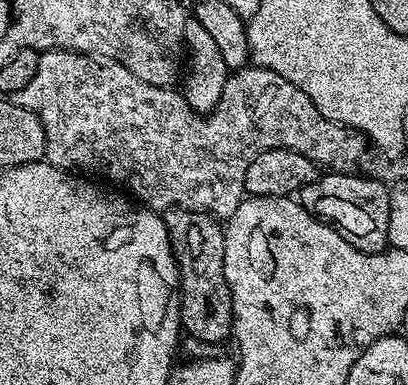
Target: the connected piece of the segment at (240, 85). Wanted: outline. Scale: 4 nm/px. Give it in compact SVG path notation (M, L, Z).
M76 48L71 50L45 50L40 55L38 72L34 72L34 80L30 80L30 84L26 84L26 88L20 90L18 101L26 109L36 111L36 114L42 120L42 128L46 132L44 158L50 165L58 166L65 172L88 172L84 170L93 170L96 174L105 174L110 181L117 182L120 186L125 186L125 188L120 188L127 191L133 199L143 203L149 210L157 212L165 212L164 210L168 209L168 211L171 211L173 208L203 210L210 212L212 217L217 220L231 218L233 212L238 208L238 204L244 201L246 197L244 188L246 170L256 156L266 152L266 150L293 150L299 154L304 154L311 162L317 163L321 167L329 168L334 172L348 172L353 169L352 162L358 161L363 156L364 145L366 146L366 139L363 134L355 130L349 130L348 127L341 126L339 122L326 120L326 116L322 116L322 112L318 112L318 108L314 108L310 96L306 96L306 92L302 92L302 88L290 84L290 80L286 80L284 76L280 76L276 72L270 72L269 69L262 69L257 66L247 66L229 73L226 84L222 88L222 95L219 96L218 104L215 105L215 108L209 110L207 114L199 114L196 110L190 108L190 104L184 99L184 95L179 89L166 86L155 87L154 84L144 83L120 62L100 61L93 55L85 54Z

